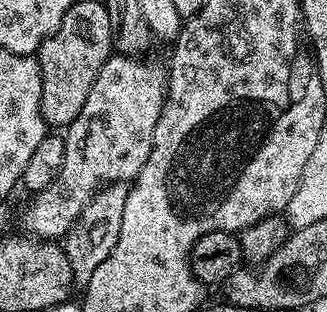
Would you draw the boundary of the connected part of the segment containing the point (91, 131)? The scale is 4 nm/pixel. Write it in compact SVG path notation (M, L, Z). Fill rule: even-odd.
M114 53L108 58L106 65L102 65L94 81L94 89L90 89L90 97L86 97L86 105L82 105L82 113L78 113L78 117L74 117L72 124L63 132L66 158L62 161L58 177L46 189L35 192L33 199L36 200L24 211L24 227L29 236L45 241L63 240L72 228L73 221L79 217L80 210L84 208L84 191L91 192L101 181L132 181L140 174L142 165L150 157L152 136L168 94L165 68L163 71L158 64L143 63L144 61L140 57ZM126 131L140 131L140 135L126 137Z

